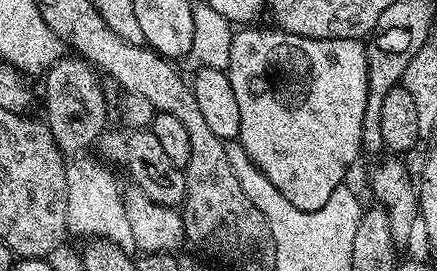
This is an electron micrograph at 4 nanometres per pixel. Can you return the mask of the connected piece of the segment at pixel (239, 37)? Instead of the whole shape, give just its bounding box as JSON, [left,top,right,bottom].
[226,27,368,213]

